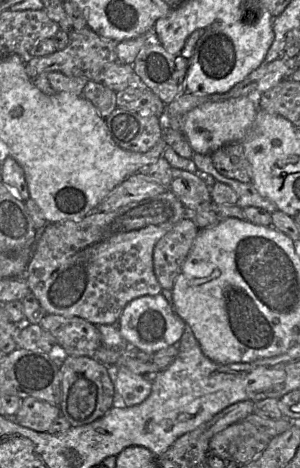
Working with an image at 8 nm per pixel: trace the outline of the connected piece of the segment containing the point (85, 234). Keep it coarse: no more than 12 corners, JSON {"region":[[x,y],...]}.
{"region":[[169,188],[47,223],[24,278],[94,325],[162,288],[154,246],[189,213]]}

